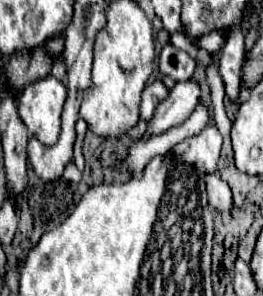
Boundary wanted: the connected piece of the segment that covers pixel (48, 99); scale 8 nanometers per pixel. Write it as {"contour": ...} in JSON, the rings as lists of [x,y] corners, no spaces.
{"contour":[[[53,76],[25,86],[23,94],[17,98],[23,124],[43,146],[53,146],[59,138],[65,100],[67,88]]]}

